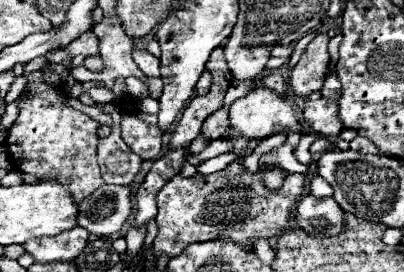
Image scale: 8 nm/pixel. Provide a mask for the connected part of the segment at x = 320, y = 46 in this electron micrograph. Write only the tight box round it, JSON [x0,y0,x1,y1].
[290,34,328,96]

